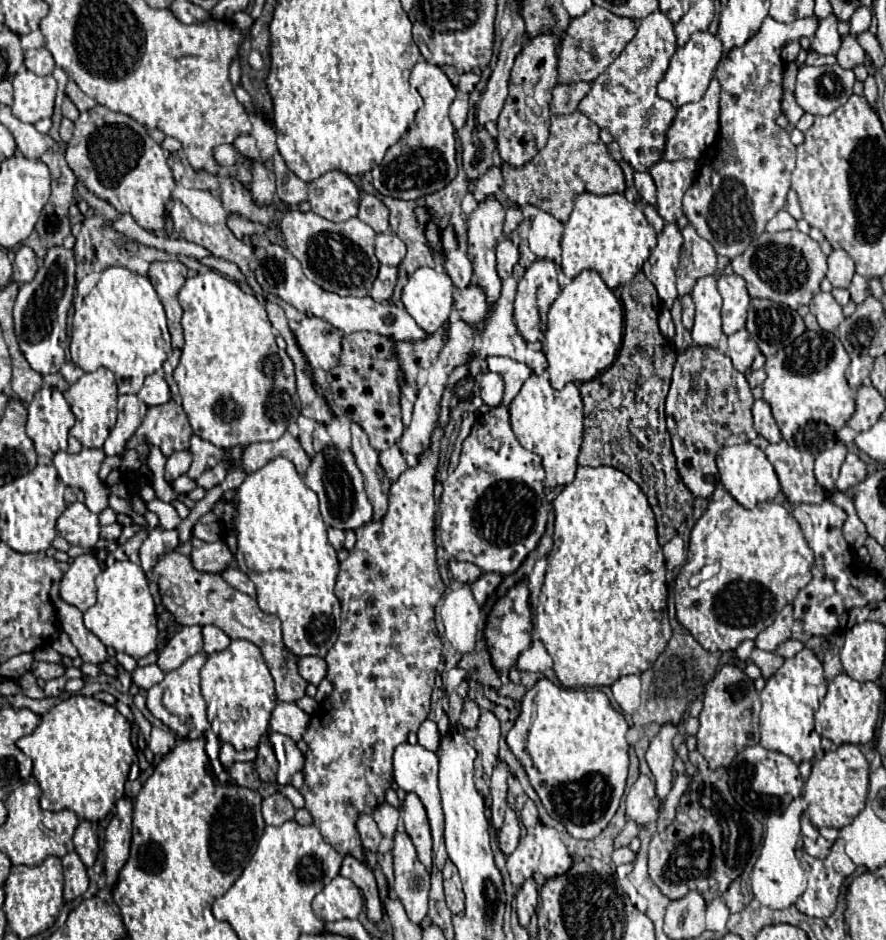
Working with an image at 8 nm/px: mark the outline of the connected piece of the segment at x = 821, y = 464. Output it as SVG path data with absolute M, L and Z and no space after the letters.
M837 441L835 447L817 455L817 459L815 459L815 479L825 491L835 489L835 481L839 477L839 467L843 465L845 455L847 455L847 447L841 441Z

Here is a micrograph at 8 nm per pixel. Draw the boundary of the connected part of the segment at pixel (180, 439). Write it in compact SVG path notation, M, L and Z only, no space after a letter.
M169 401L167 405L149 409L131 441L127 441L127 447L137 449L139 455L145 459L147 447L155 445L163 451L165 457L169 457L175 449L187 449L191 435L193 431L187 415L183 413L183 407L175 401Z

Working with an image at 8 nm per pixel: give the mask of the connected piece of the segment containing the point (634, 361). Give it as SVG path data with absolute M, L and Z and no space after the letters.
M639 271L621 289L621 303L625 309L621 351L605 373L579 385L585 403L585 433L579 465L611 465L627 473L647 495L657 519L659 545L665 545L671 537L675 537L687 513L693 511L695 497L677 473L675 455L671 453L671 439L665 429L663 405L677 351L673 349L673 343L659 333L655 297L657 291L643 271Z

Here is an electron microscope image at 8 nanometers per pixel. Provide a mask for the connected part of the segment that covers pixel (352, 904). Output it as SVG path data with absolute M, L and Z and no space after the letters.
M335 877L315 899L313 911L315 915L329 923L339 919L357 919L363 907L363 897L359 887L345 877Z

